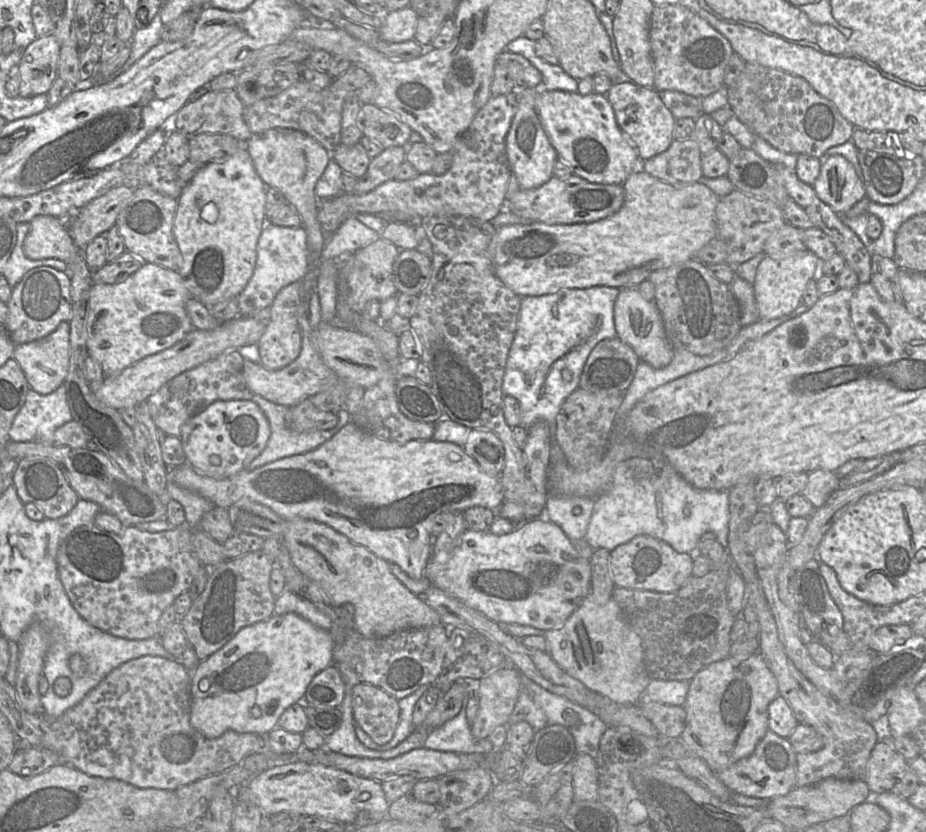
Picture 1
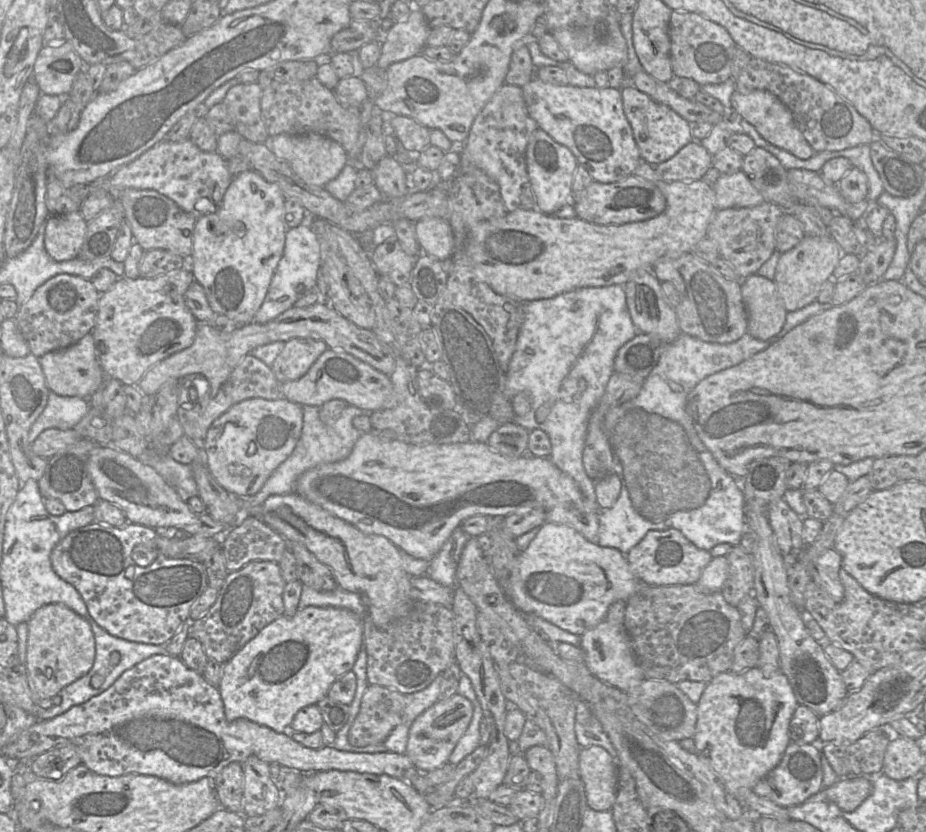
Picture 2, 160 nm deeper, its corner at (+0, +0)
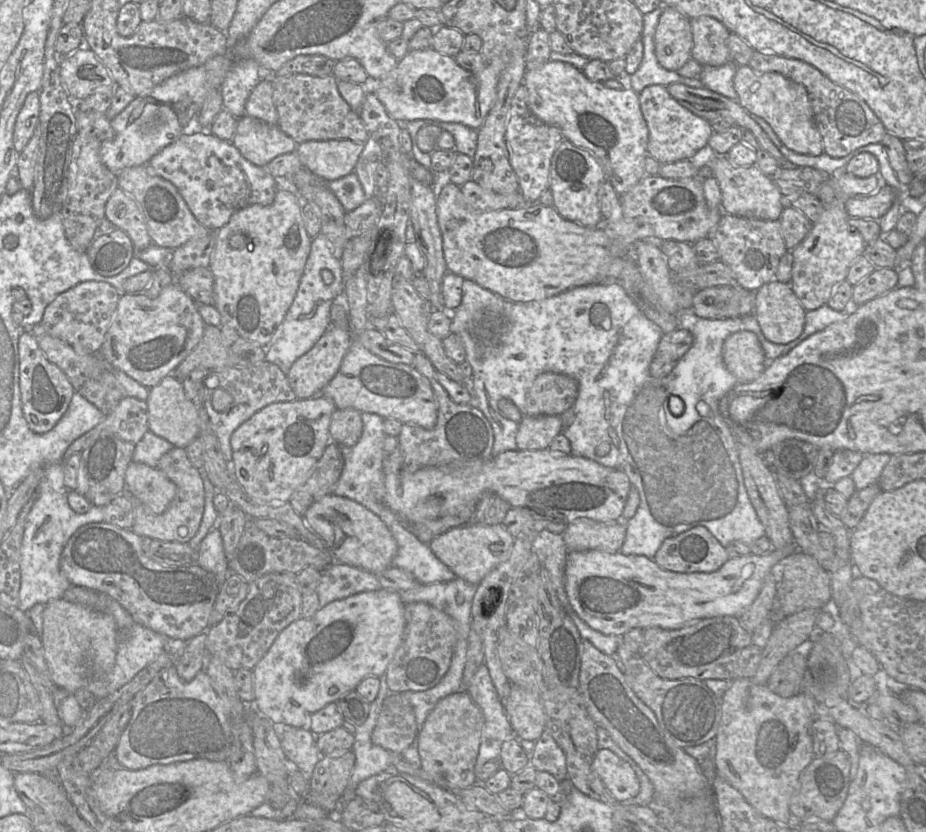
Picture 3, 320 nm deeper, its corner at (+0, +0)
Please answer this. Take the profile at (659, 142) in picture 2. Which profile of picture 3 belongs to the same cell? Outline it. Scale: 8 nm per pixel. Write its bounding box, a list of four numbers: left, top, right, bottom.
[639,85,713,164]

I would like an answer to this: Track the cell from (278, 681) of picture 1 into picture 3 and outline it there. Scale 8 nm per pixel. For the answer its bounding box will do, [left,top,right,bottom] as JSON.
[252,589,405,727]

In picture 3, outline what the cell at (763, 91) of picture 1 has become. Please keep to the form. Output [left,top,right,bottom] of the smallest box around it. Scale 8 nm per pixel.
[748,50,887,158]

